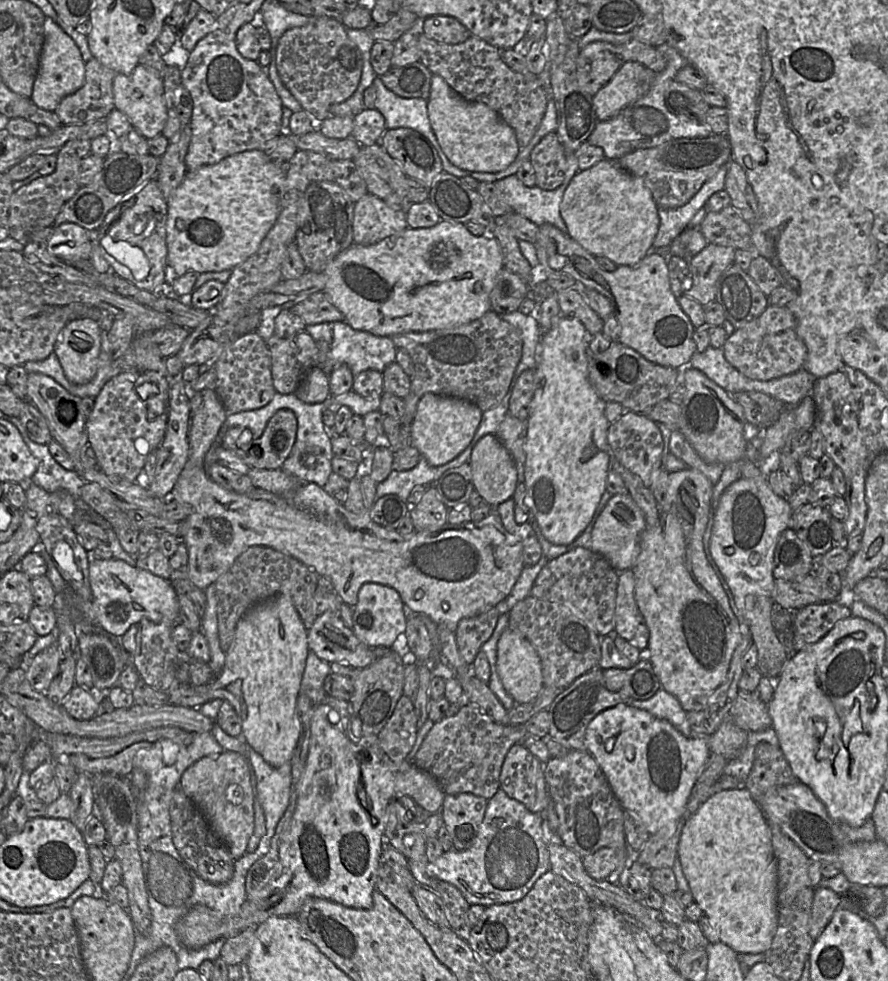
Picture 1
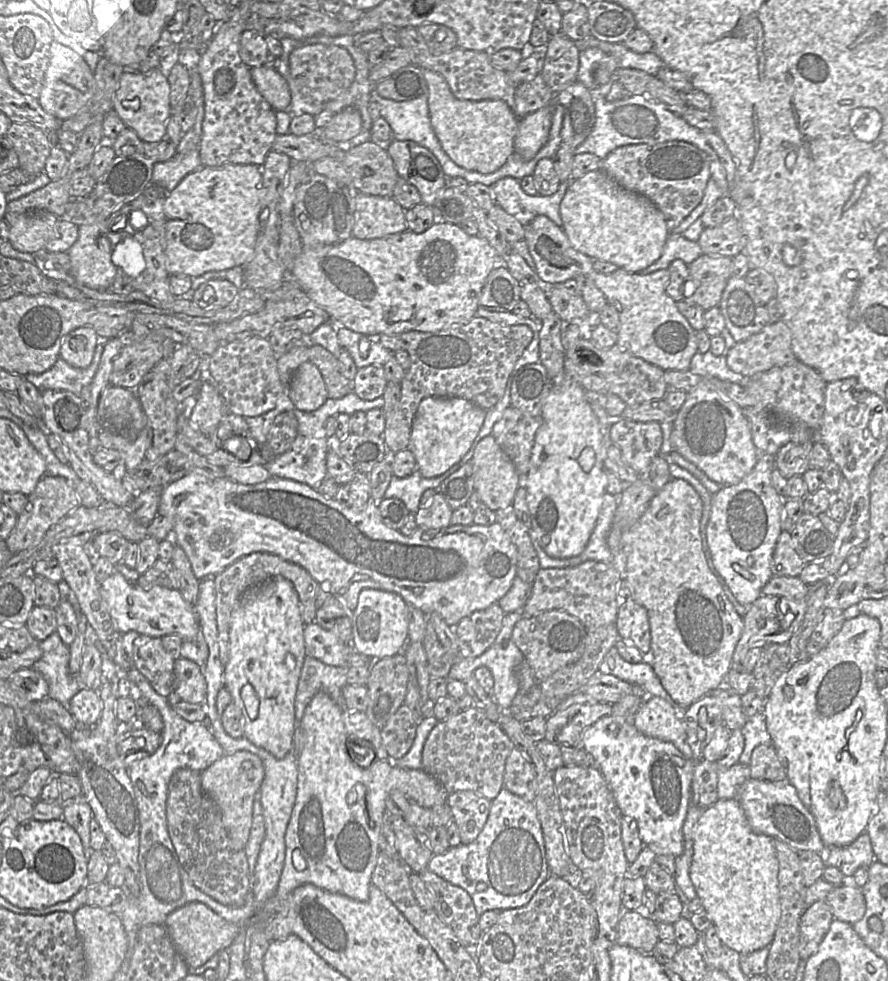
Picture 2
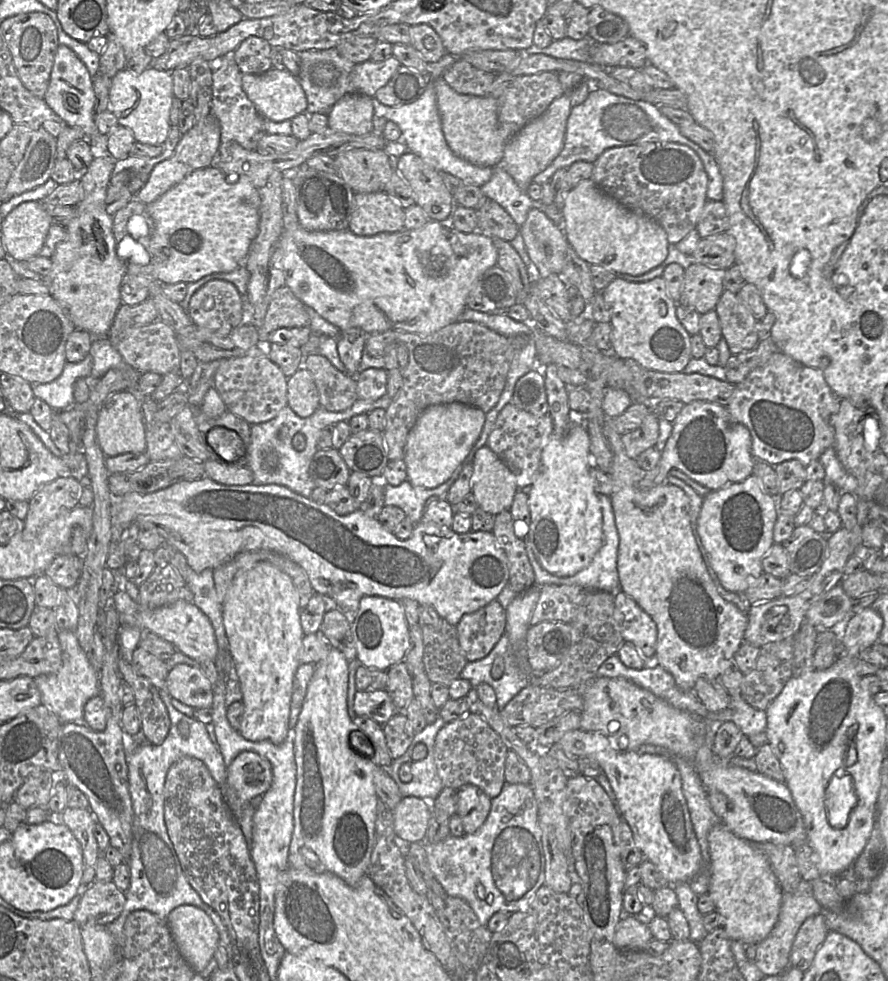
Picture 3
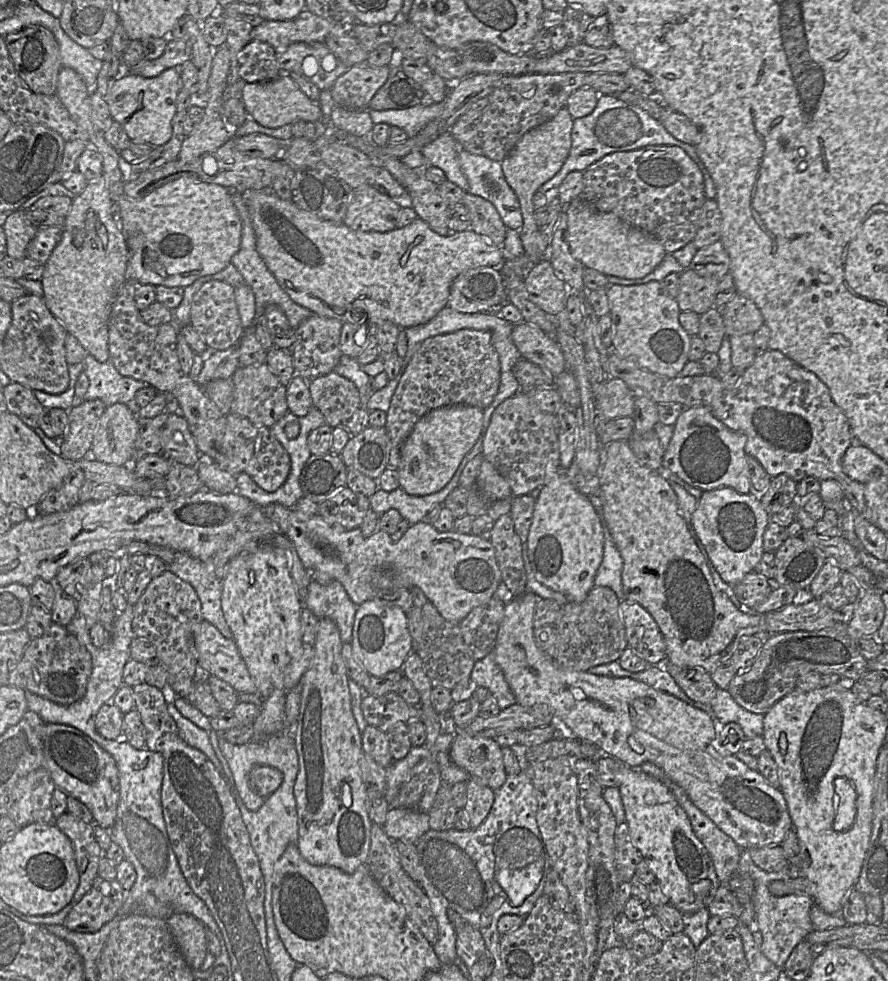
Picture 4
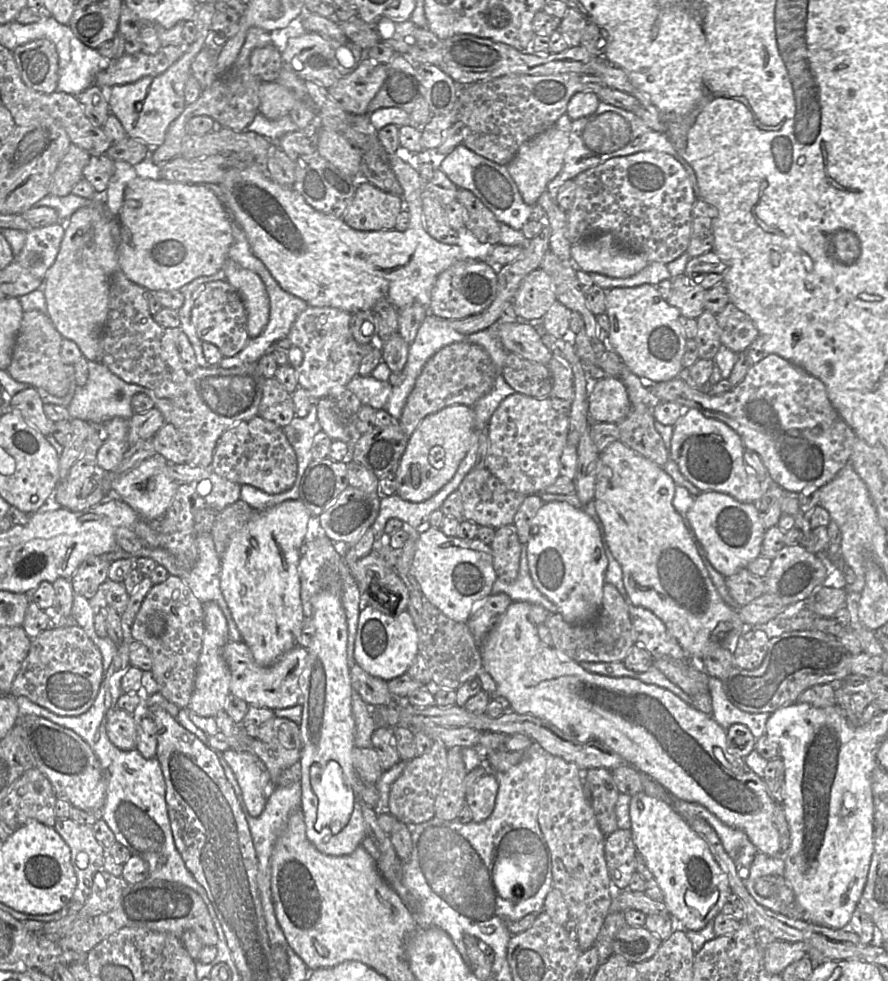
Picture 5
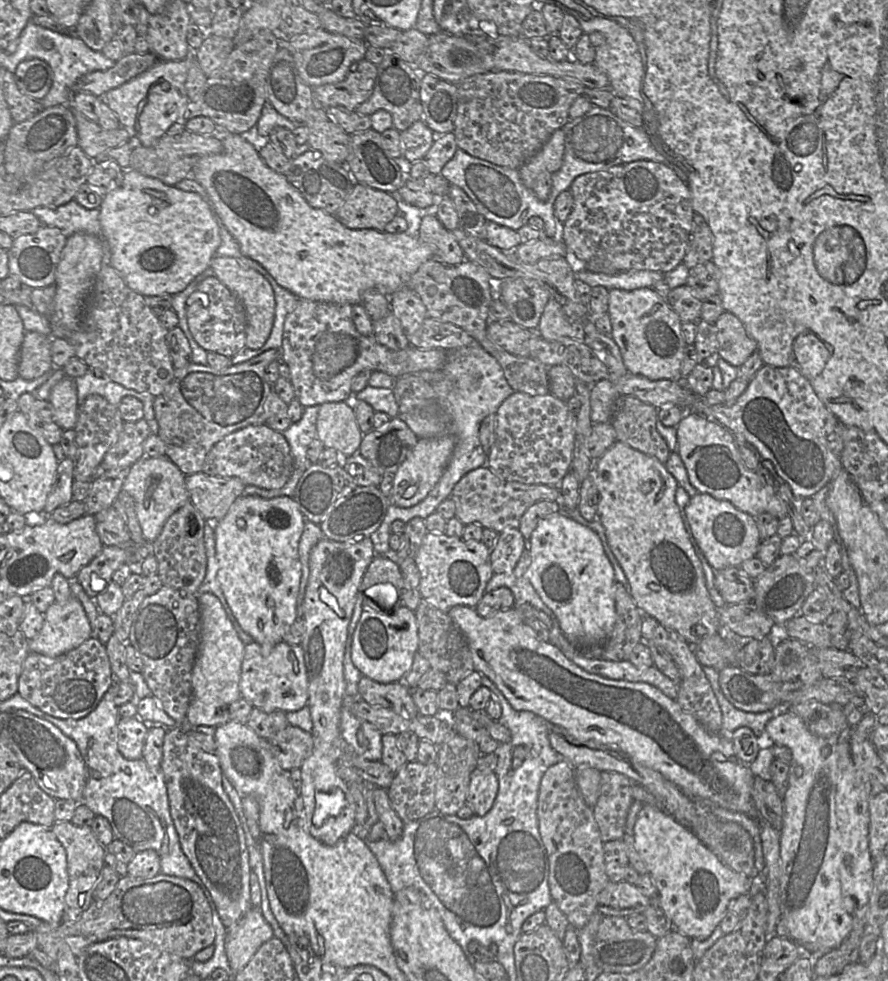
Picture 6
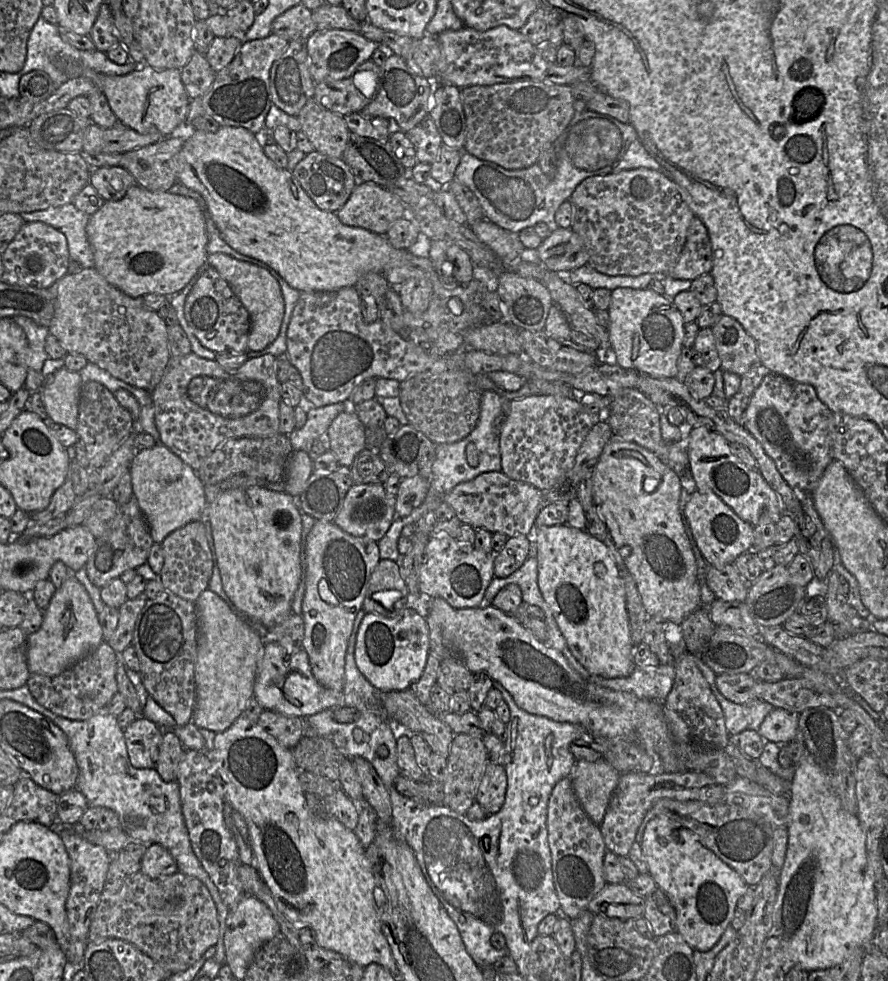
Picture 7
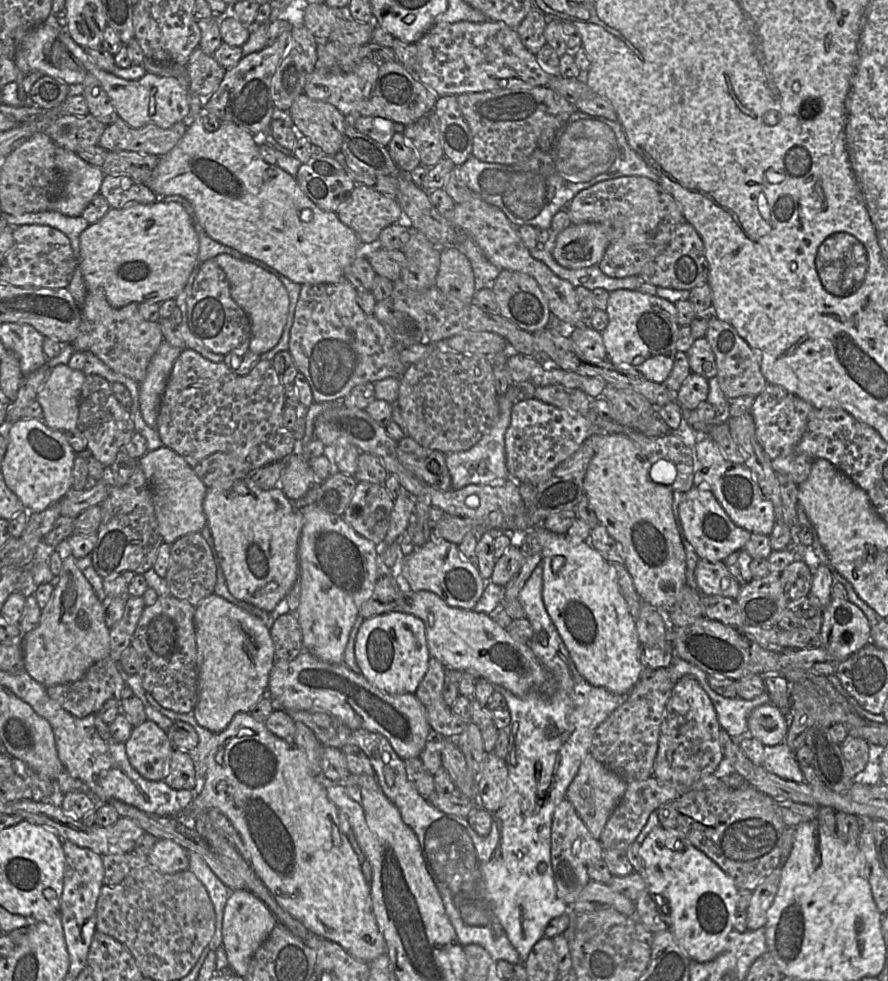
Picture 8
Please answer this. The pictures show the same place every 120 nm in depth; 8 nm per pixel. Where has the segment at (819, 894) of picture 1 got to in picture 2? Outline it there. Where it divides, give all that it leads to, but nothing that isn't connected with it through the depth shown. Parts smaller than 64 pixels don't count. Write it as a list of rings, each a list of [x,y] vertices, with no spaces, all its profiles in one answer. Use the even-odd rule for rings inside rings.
[[[825,900],[816,901],[805,910],[800,921],[799,952],[802,960],[808,961],[817,952],[833,919],[831,908]]]

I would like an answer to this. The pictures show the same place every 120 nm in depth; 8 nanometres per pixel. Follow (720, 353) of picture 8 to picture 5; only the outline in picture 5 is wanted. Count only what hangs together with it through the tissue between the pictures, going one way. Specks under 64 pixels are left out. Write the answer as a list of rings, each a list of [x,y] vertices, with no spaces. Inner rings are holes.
[[[731,302],[715,316],[720,328],[721,345],[736,354],[745,352],[759,335],[750,317]]]

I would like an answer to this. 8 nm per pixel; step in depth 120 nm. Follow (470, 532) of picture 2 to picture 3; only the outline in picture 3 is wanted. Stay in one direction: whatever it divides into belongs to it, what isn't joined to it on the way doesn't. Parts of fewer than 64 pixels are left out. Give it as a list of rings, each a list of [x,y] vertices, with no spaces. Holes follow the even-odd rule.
[[[208,477],[193,481],[182,481],[167,488],[149,494],[130,493],[122,497],[115,497],[111,506],[112,541],[120,541],[122,531],[130,524],[137,524],[141,530],[153,530],[160,534],[165,543],[178,549],[186,558],[188,565],[197,573],[203,570],[215,569],[236,555],[254,550],[269,550],[288,557],[298,564],[308,575],[310,583],[316,594],[324,596],[332,605],[348,615],[354,615],[359,608],[360,599],[364,596],[380,596],[394,600],[408,598],[418,602],[419,605],[433,607],[438,615],[450,625],[457,625],[464,614],[469,614],[497,599],[502,589],[509,582],[509,563],[507,556],[497,543],[492,531],[469,531],[458,534],[451,527],[437,525],[433,522],[420,521],[415,524],[412,535],[406,540],[398,539],[394,533],[386,529],[378,518],[370,517],[363,509],[359,508],[348,515],[339,515],[325,503],[317,503],[309,497],[299,495],[285,486],[277,484],[267,485],[223,485]]]

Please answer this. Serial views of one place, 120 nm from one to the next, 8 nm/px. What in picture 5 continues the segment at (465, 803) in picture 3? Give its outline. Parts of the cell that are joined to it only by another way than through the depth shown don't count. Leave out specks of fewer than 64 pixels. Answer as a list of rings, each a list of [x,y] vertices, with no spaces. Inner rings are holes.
[[[488,772],[468,791],[466,805],[472,813],[472,821],[482,822],[491,814],[495,806],[499,788],[499,775]]]

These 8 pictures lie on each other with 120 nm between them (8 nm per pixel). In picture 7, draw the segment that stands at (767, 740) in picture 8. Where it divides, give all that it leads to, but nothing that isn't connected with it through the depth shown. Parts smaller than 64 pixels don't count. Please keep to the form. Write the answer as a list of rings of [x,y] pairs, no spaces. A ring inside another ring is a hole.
[[[774,708],[763,720],[758,733],[764,740],[787,744],[799,737],[798,714]]]

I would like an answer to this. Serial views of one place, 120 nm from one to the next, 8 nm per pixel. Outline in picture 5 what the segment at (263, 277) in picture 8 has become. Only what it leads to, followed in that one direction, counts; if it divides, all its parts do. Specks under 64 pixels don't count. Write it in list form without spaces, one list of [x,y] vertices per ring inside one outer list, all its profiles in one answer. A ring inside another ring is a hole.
[[[228,259],[223,270],[226,280],[239,292],[247,313],[250,338],[259,336],[270,318],[270,298],[262,278],[238,262]]]

